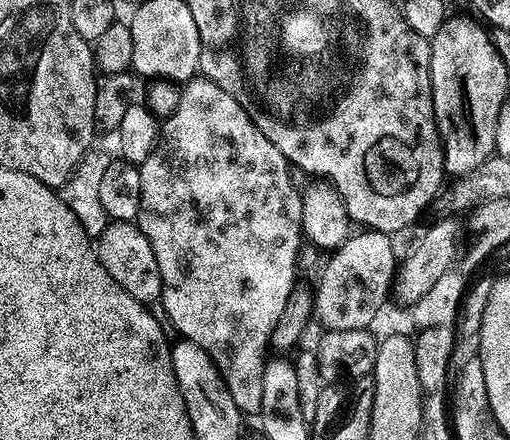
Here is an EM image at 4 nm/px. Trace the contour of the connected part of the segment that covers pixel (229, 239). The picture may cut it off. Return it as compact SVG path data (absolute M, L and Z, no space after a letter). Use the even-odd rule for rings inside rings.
M199 74L192 80L187 80L181 85L179 94L179 105L171 116L165 117L161 121L158 134L158 145L148 154L148 158L140 165L140 210L136 221L138 228L148 238L148 246L152 246L152 254L156 254L156 266L160 266L160 278L162 279L162 299L160 307L166 311L165 319L170 319L169 327L179 333L183 340L196 342L200 350L212 358L212 362L220 370L220 374L226 383L228 394L236 401L236 406L244 414L260 413L260 393L264 387L264 366L268 359L268 349L270 345L270 335L272 330L276 330L276 322L280 322L280 314L284 310L284 305L288 300L288 294L296 287L294 271L298 268L298 247L304 244L304 237L301 226L301 204L302 198L299 189L292 182L290 177L291 165L260 134L260 130L248 118L244 106L232 98L216 82L207 80L205 76Z

